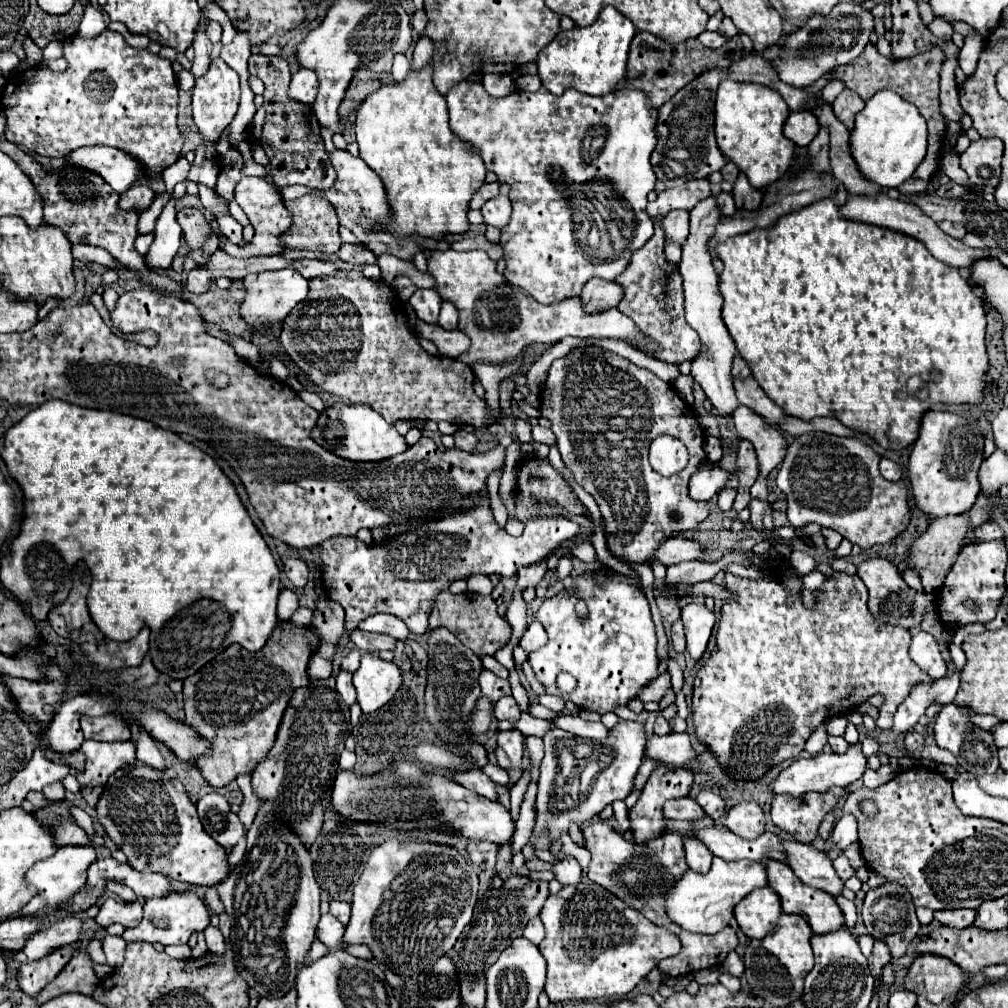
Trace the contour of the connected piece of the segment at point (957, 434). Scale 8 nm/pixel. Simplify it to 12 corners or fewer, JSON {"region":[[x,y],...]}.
{"region":[[924,412],[908,460],[916,506],[968,512],[980,492],[982,434]]}

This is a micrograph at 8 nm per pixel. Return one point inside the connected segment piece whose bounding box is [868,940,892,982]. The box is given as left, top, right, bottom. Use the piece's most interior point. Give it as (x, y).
(880, 957)

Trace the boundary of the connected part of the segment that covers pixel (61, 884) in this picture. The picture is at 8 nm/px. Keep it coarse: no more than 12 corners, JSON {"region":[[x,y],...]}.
{"region":[[66,846],[38,860],[26,880],[52,914],[84,884],[92,846]]}

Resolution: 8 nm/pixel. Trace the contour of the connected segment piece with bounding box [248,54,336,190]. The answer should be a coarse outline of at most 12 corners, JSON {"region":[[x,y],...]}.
{"region":[[282,56],[250,58],[264,90],[268,180],[326,190],[336,172]]}

